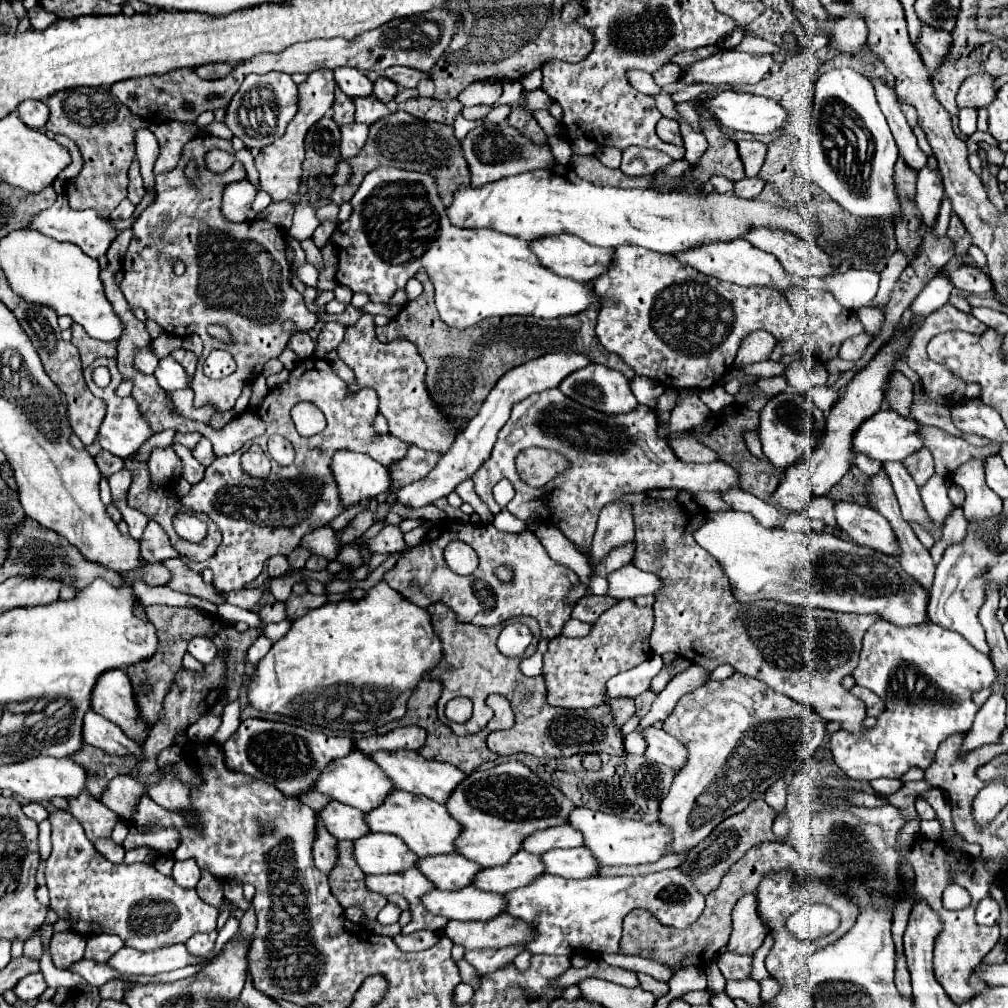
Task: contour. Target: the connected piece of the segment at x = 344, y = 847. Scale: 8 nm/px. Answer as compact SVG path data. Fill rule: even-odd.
M339 840L337 848L339 848L339 858L329 874L331 894L337 898L337 902L343 908L349 908L349 906L361 908L363 922L377 920L377 914L387 904L387 898L367 890L367 886L363 882L365 874L359 870L359 866L353 860L351 842Z

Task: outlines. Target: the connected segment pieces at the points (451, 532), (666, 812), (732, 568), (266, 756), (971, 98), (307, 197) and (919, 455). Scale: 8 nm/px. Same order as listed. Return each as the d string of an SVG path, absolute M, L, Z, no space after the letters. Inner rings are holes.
M439 522L427 532L423 544L417 544L401 552L397 564L385 572L385 582L401 592L405 598L417 606L429 606L431 602L445 602L461 622L471 622L477 626L497 626L505 620L517 616L533 616L539 620L541 636L549 640L563 632L567 620L571 620L571 610L575 602L565 602L567 594L579 584L579 576L549 558L537 536L529 530L521 534L499 532L493 524L459 524L459 522ZM451 540L467 542L479 556L479 568L471 576L453 574L443 558L443 548ZM499 566L513 570L511 582L501 582L495 576ZM465 596L465 602L463 602Z
M737 672L721 682L709 680L695 692L685 694L677 702L671 716L663 722L663 730L679 742L683 742L683 746L687 746L689 752L685 766L681 766L675 772L673 784L663 802L659 804L657 814L657 822L669 826L671 830L671 854L695 848L711 834L711 830L719 822L723 822L731 814L745 810L753 800L761 798L763 792L775 780L793 774L805 758L813 756L813 752L821 746L821 740L825 736L825 726L819 714L787 698L785 694L771 690L767 684Z
M721 510L709 512L693 538L719 562L739 602L777 600L835 612L877 612L897 626L927 620L927 592L905 574L895 556L879 554L835 534L805 534L779 526L765 528L749 512Z
M247 718L241 720L237 732L223 744L223 754L227 768L251 774L267 784L273 784L285 796L299 796L311 790L319 772L331 760L347 756L351 748L351 738L325 736L323 732L311 732L301 726L271 722L263 718Z
M973 74L971 78L967 78L957 94L957 104L959 108L971 106L971 108L983 108L989 106L997 96L997 88L995 88L995 78L991 78L991 74Z
M305 192L303 198L299 200L299 206L295 206L293 226L289 228L289 234L297 240L303 240L303 238L309 238L317 226L319 226L319 220L315 218L315 208L311 206L311 194Z
M917 450L915 454L907 456L903 460L903 466L907 468L917 486L923 486L933 476L933 458L927 450Z

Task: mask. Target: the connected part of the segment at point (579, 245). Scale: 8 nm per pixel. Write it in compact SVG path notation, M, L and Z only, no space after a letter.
M569 234L537 238L537 242L529 242L529 246L539 262L551 272L579 282L601 276L609 268L613 258L613 250L591 246L581 238Z

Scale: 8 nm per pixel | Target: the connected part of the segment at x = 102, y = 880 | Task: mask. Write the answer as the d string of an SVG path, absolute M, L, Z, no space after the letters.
M53 810L49 814L53 832L51 842L53 850L47 858L45 868L45 880L51 896L51 908L55 914L71 924L71 930L81 936L95 936L95 934L117 934L125 946L151 952L157 948L165 948L171 944L185 944L193 934L197 932L213 932L217 928L217 916L219 910L213 906L207 906L195 890L185 890L177 886L169 876L163 876L157 872L151 864L113 864L109 862L97 848L87 840L83 826L77 818L73 818L69 812Z

